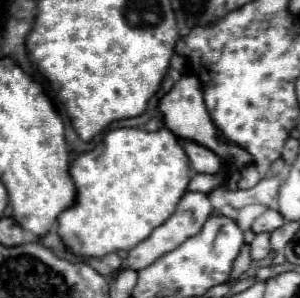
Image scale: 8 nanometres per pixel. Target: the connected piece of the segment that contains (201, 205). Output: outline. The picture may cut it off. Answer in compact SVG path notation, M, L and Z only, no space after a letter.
M187 191L187 193L183 195L183 199L179 201L175 213L173 213L161 227L157 227L157 229L151 233L151 237L147 237L145 241L141 241L137 247L133 247L133 249L129 251L129 255L127 255L127 259L125 259L125 267L131 267L131 269L141 271L141 269L145 269L147 265L155 263L163 253L173 251L173 249L179 247L185 239L197 235L197 233L201 231L203 223L205 223L205 221L209 219L209 215L213 215L213 213L215 213L215 209L213 209L213 205L211 205L211 201L209 201L209 197L207 197L205 193L191 193L191 191Z

